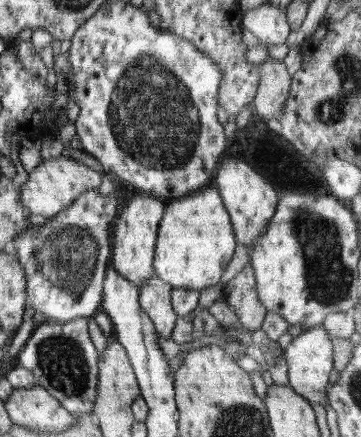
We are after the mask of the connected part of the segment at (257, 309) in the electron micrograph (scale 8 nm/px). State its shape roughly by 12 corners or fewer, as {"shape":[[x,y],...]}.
{"shape":[[249,264],[225,285],[238,321],[261,329],[267,309]]}

